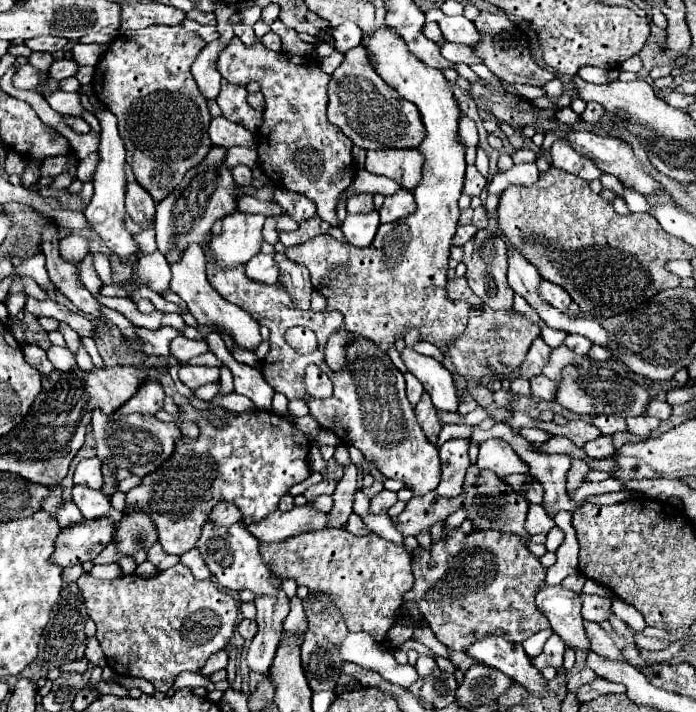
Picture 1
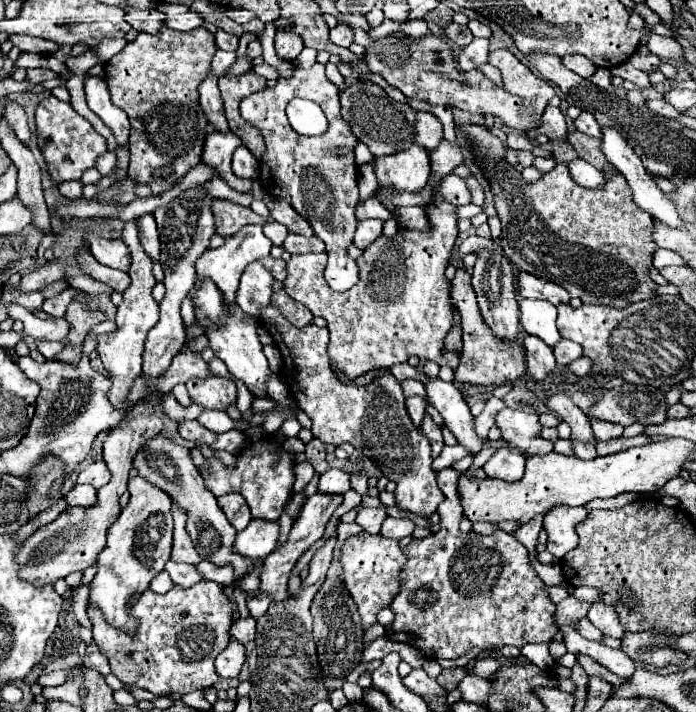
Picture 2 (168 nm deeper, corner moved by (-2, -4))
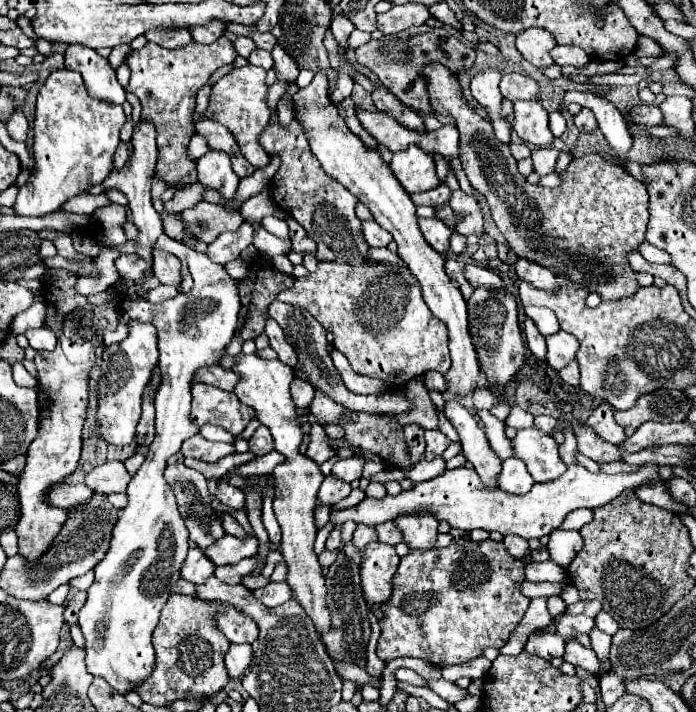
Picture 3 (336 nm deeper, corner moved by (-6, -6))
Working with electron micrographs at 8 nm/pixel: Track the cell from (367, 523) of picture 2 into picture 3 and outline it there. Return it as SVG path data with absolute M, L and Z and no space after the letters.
M363 524L357 526L357 530L353 534L353 544L359 552L363 552L363 548L375 540L377 540L377 532L373 526L363 526Z

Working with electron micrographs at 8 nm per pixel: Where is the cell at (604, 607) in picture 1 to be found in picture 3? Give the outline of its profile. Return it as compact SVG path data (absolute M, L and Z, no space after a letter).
M599 612L599 614L597 614L597 618L595 618L595 626L597 626L601 632L609 634L609 636L613 636L613 634L619 630L617 622L615 622L607 612Z

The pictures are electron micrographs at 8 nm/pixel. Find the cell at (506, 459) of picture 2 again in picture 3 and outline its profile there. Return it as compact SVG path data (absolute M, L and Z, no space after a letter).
M509 458L503 460L503 470L499 474L499 488L509 492L509 494L517 494L523 496L527 490L533 488L533 478L527 472L527 466L523 464L523 460L519 458Z

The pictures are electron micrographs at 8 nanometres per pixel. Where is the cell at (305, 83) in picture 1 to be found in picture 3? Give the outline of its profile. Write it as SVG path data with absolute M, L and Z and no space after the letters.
M293 120L289 128L283 128L281 124L269 124L263 130L259 142L269 154L277 154L281 158L281 168L271 182L271 196L275 204L295 218L305 228L307 236L317 242L317 260L351 266L369 262L369 244L363 240L361 220L355 216L359 198L323 172L309 148L303 126L299 126L297 120Z

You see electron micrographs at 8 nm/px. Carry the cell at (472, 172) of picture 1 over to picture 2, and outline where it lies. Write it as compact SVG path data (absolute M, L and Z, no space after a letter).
M449 174L443 178L443 182L439 186L439 194L453 204L469 204L471 202L471 192L465 184L465 178L461 178L457 174Z

